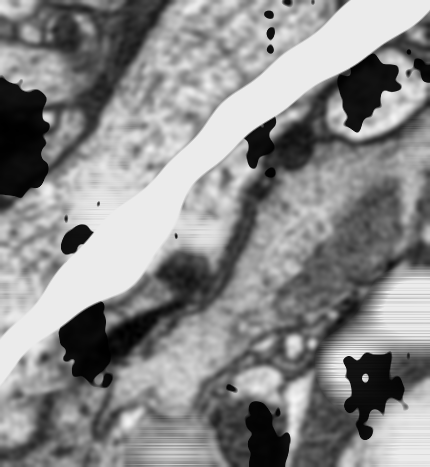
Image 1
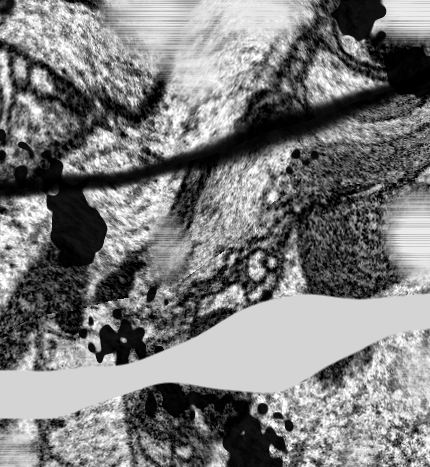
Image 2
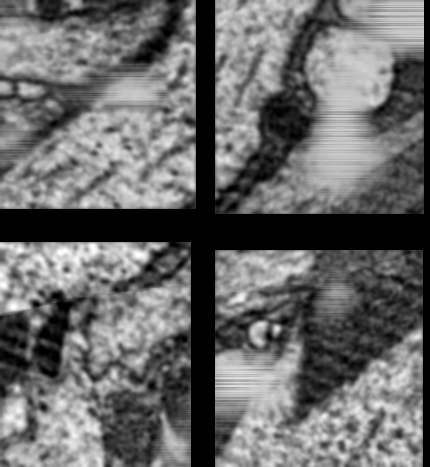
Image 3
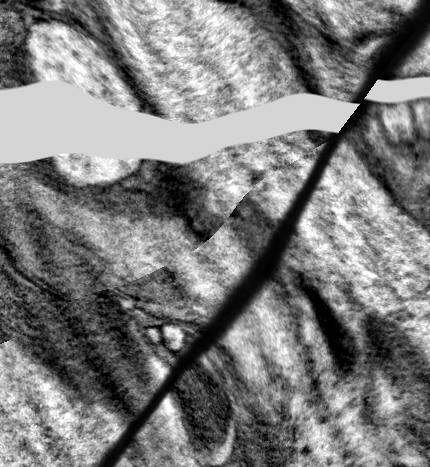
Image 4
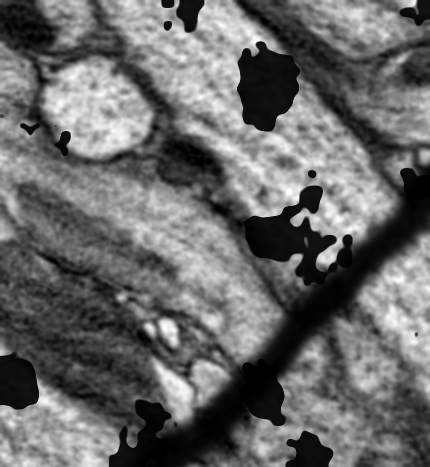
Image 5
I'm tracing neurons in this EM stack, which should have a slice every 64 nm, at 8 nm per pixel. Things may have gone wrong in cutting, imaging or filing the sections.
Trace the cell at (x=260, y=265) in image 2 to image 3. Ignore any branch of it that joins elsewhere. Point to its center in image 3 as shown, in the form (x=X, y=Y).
(x=258, y=330)

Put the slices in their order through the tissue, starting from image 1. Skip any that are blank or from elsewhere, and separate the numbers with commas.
1, 5, 4, 3, 2

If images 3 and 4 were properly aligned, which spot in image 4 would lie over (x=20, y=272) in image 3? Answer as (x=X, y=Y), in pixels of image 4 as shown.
(x=412, y=297)

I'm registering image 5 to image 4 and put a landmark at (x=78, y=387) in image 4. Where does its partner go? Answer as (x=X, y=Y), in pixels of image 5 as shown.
(x=59, y=377)

